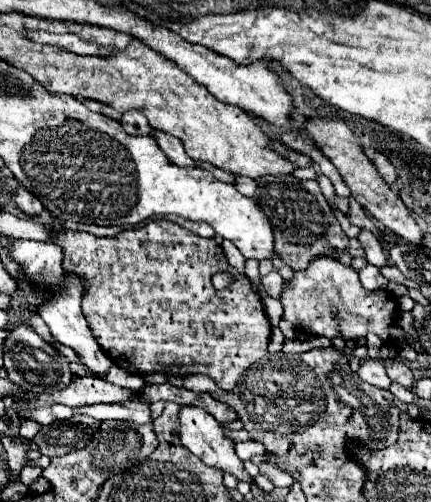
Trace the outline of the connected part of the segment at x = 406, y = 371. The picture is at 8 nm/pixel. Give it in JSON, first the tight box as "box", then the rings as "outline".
{"box":[386,361,414,389],"outline":[[[388,361],[386,363],[386,373],[392,381],[404,385],[406,389],[412,389],[414,387],[414,377],[412,377],[412,369],[402,363],[402,361]]]}

